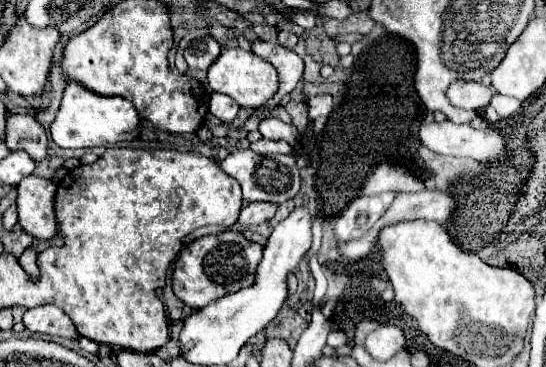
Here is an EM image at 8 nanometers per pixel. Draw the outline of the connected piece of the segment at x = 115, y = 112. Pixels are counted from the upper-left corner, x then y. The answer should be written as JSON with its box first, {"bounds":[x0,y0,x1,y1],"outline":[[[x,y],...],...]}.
{"bounds":[50,82,140,148],"outline":[[[68,82],[62,106],[50,126],[52,140],[60,148],[96,148],[116,142],[130,142],[140,136],[140,116],[132,102],[120,96],[100,96],[76,82]]]}

